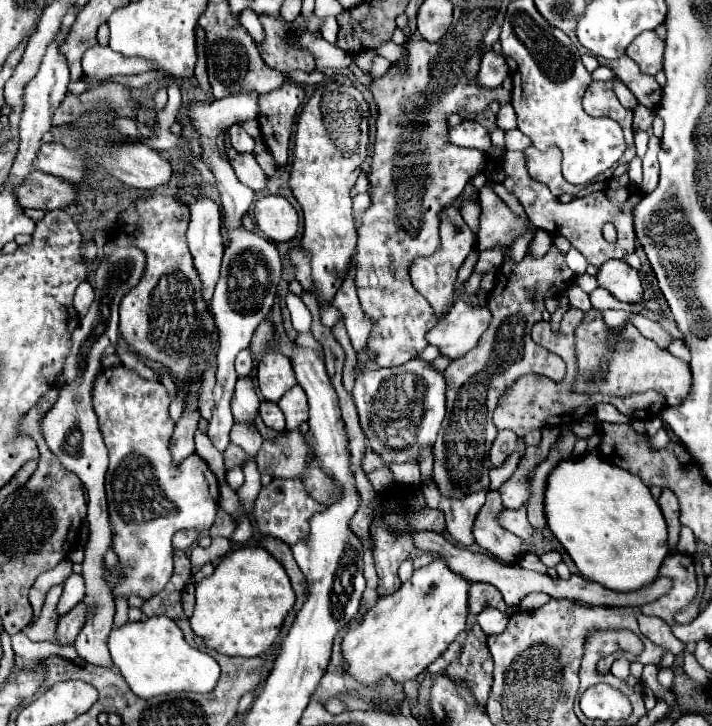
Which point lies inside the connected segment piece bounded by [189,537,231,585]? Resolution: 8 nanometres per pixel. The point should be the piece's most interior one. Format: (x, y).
(219, 547)

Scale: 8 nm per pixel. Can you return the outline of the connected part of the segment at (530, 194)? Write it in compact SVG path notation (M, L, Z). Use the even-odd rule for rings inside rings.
M505 151L501 157L501 169L505 173L505 189L509 193L513 193L519 201L519 205L525 209L527 219L531 221L533 227L537 229L545 229L545 231L553 231L567 237L571 241L571 245L591 263L601 267L605 261L609 259L623 259L627 253L635 251L635 233L633 233L633 205L637 205L637 201L641 199L641 191L635 187L625 187L625 189L603 189L603 191L595 191L591 195L585 197L577 197L569 203L561 203L557 197L553 197L549 193L549 189L545 189L545 185L541 185L539 181L533 181L527 173L527 163L525 163L525 153L523 151ZM605 223L613 223L617 229L617 243L607 243L603 239L603 225Z

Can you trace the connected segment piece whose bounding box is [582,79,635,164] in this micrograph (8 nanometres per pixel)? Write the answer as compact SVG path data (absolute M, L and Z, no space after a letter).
M615 79L609 81L593 81L585 95L582 98L582 107L585 107L585 113L589 113L591 117L613 117L623 133L625 133L625 143L627 143L627 151L623 154L618 164L629 163L635 157L635 145L633 145L633 111L625 109L615 91L613 91L613 83Z

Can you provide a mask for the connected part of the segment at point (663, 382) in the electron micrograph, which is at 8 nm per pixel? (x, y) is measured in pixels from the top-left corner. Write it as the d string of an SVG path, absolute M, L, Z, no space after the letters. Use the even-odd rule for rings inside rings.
M591 309L583 315L581 325L575 329L575 343L577 343L577 363L579 363L579 375L573 385L575 391L579 393L589 393L593 395L603 393L603 395L633 395L633 393L643 393L643 391L657 391L665 397L667 405L681 405L681 401L687 397L689 387L691 387L691 369L685 361L673 357L669 351L659 349L651 339L645 339L639 329L631 323L625 321L621 333L611 341L607 333L607 325L601 317L599 311ZM605 369L605 375L601 381L595 381L595 371Z

